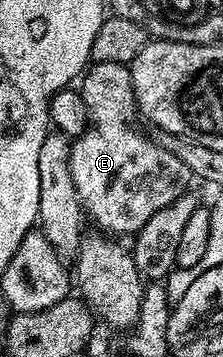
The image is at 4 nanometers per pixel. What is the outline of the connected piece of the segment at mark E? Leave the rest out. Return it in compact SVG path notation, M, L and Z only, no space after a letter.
M103 61L92 63L82 75L81 93L83 103L87 109L89 125L86 132L71 142L71 155L69 156L69 172L73 172L73 184L77 188L79 205L83 207L86 217L96 222L98 229L108 236L120 236L128 234L134 236L140 228L149 220L149 216L156 214L161 208L165 208L171 202L176 202L188 189L188 179L175 179L168 177L167 182L139 182L135 174L131 174L131 158L139 166L147 162L147 158L155 158L159 166L164 166L166 173L172 175L181 171L181 160L175 155L165 152L151 142L146 133L135 131L133 126L138 117L138 106L133 92L131 69L126 63L115 61Z

